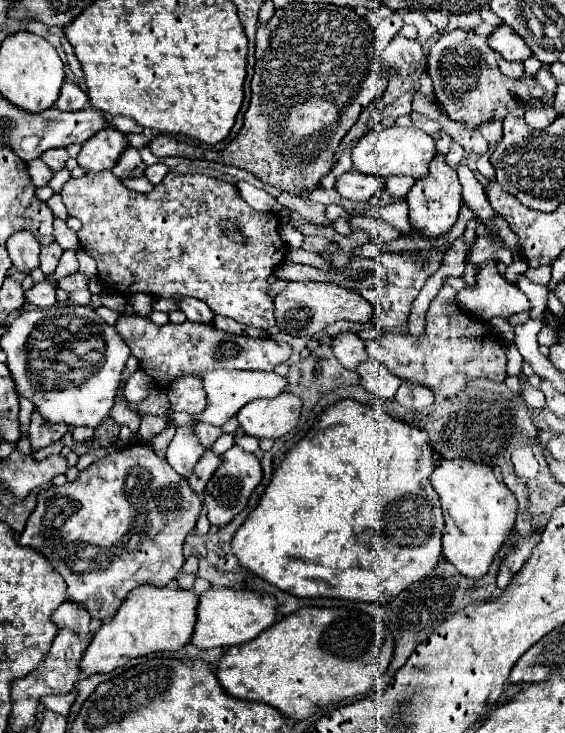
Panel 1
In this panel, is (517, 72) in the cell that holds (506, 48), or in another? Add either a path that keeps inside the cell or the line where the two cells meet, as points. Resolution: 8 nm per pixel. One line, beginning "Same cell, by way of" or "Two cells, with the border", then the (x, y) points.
Two cells, with the border (498, 57), (504, 58), (508, 61), (523, 62)

